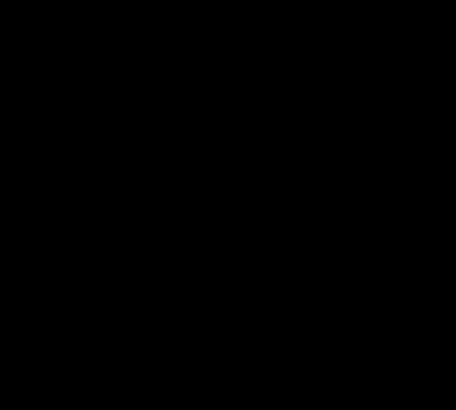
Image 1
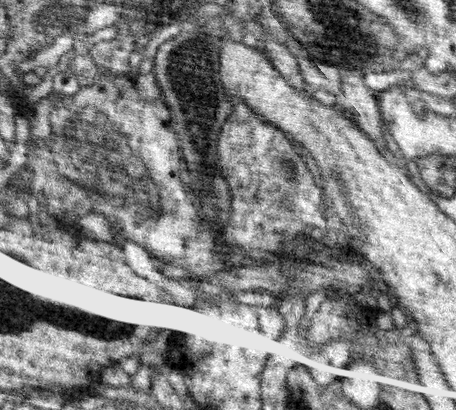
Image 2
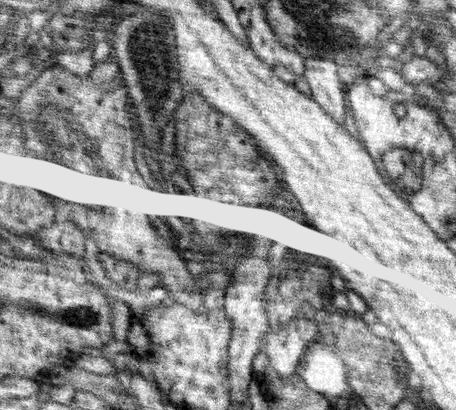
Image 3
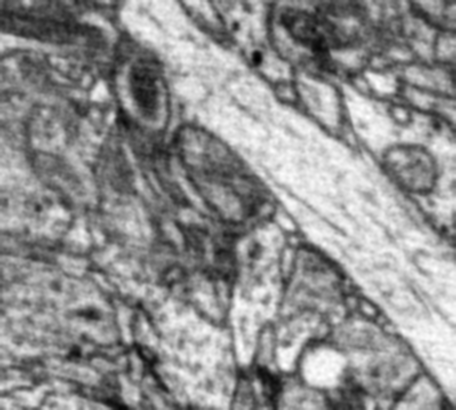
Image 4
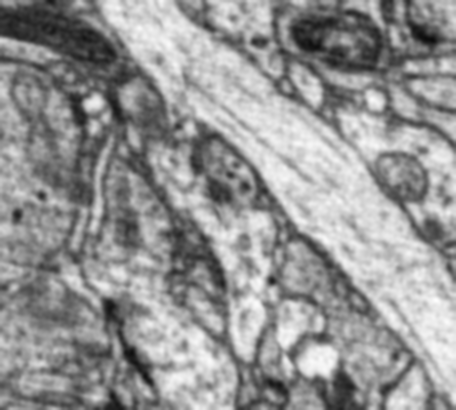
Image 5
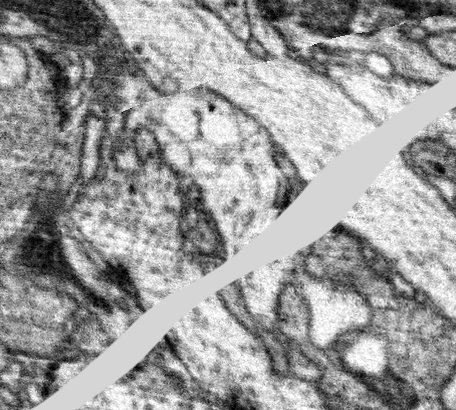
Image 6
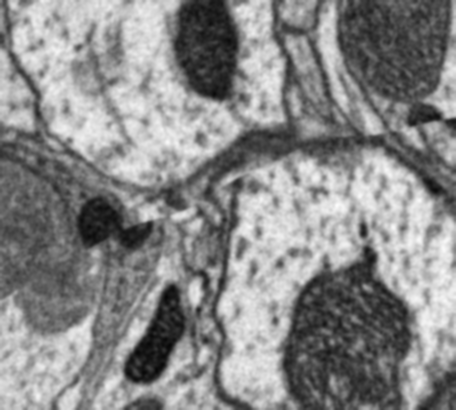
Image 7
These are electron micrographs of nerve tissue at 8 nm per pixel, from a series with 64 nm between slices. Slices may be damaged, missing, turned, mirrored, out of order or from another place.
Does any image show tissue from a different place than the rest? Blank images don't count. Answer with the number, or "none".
7

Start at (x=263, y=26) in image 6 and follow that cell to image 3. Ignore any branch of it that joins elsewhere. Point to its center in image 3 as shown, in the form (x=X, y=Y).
(x=322, y=78)

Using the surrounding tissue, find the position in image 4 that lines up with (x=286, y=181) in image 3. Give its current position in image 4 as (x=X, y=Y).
(x=281, y=202)

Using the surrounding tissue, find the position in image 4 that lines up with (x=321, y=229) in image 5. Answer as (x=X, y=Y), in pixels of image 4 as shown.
(x=333, y=240)

